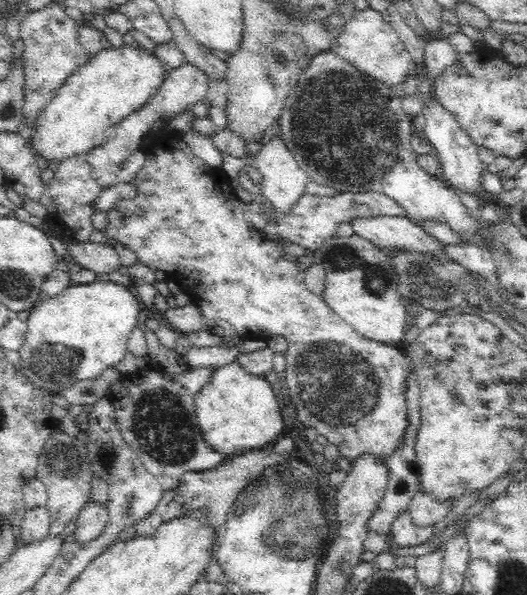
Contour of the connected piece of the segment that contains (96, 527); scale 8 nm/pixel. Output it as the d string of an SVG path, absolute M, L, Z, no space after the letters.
M89 503L81 510L75 521L75 531L72 534L75 542L87 545L95 541L105 531L108 523L108 509L106 506Z

